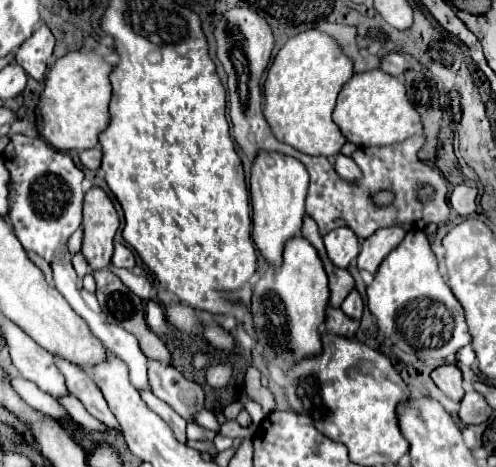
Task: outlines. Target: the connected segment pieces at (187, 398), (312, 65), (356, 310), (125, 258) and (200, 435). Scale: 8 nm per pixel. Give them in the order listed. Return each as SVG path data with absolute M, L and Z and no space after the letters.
M148 358L148 380L154 396L170 404L170 408L174 408L188 422L192 422L192 414L204 406L202 388L196 382L186 380L172 366Z
M310 28L288 40L288 44L276 54L264 82L264 116L272 134L304 154L338 154L346 138L332 120L332 112L340 90L352 76L352 60L330 34Z
M354 288L348 296L346 296L346 300L342 302L342 306L340 306L342 310L344 310L344 314L348 314L348 316L352 316L354 320L360 320L360 316L362 316L362 310L364 310L364 302L362 302L362 296L360 296L360 292Z
M116 244L116 246L114 246L112 262L114 262L114 266L118 266L118 268L132 270L136 260L134 260L134 254L132 254L132 250L130 250L128 246L124 246L124 244Z
M187 424L186 436L188 440L212 440L212 432L206 428L200 428L196 424Z

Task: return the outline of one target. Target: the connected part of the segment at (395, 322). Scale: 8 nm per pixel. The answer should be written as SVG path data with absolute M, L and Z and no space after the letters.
M422 230L408 232L406 238L384 258L374 282L368 286L368 308L378 320L378 328L402 350L426 360L446 360L462 346L470 344L464 308L444 282L438 260Z

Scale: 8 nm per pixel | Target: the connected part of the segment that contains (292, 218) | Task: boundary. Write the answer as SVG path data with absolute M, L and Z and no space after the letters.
M258 152L250 170L250 200L254 244L270 264L280 264L284 244L302 228L304 200L308 188L308 172L296 158L278 152Z

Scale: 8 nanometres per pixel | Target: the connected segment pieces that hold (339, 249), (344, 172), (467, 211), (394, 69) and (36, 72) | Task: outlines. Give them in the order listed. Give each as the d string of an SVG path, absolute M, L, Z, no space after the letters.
M336 228L324 236L324 246L332 262L340 268L346 268L360 252L360 242L350 228Z
M338 154L334 168L336 168L336 172L338 172L344 180L358 180L358 178L360 178L360 168L356 166L356 162L354 162L350 156Z
M464 184L456 186L450 196L450 204L460 216L470 216L476 210L476 194L478 194L476 188L470 188Z
M388 54L386 58L382 58L382 64L380 64L380 70L392 74L392 76L404 76L408 72L408 64L406 60L402 58L402 54Z
M40 24L40 28L34 30L34 34L18 48L16 62L26 70L28 76L32 76L36 82L42 82L48 70L48 58L54 50L54 36L48 30L46 24Z

